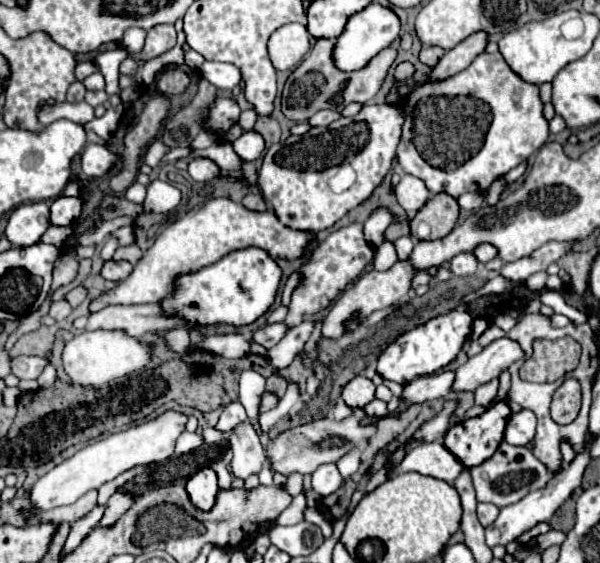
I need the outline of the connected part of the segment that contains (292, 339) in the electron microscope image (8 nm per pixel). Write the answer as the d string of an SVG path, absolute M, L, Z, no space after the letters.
M296 326L296 328L290 328L288 332L300 332L300 334L286 334L286 338L282 338L274 348L270 348L266 352L266 358L268 362L274 366L274 368L286 368L298 352L302 352L308 336L310 336L310 328L308 326Z

